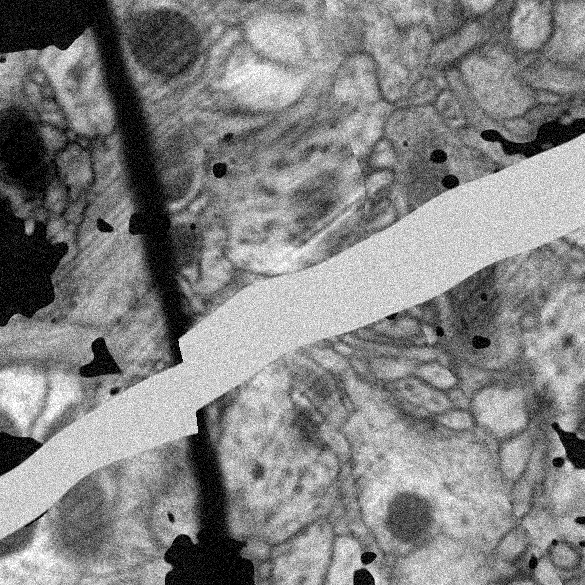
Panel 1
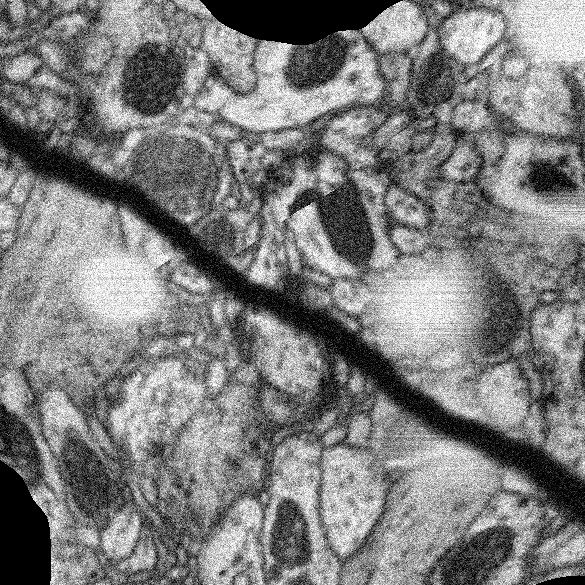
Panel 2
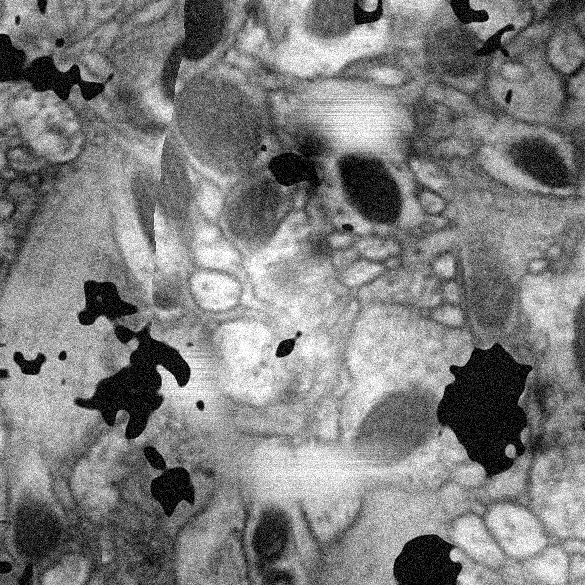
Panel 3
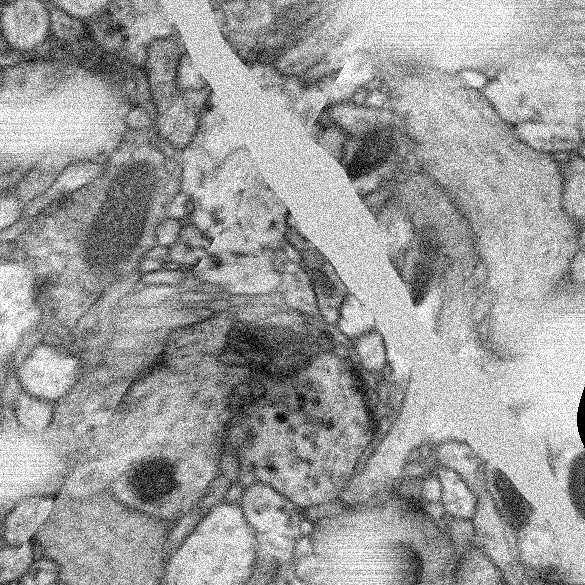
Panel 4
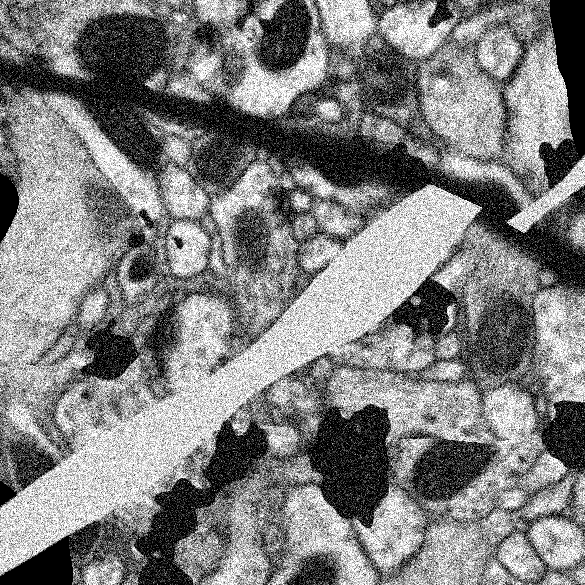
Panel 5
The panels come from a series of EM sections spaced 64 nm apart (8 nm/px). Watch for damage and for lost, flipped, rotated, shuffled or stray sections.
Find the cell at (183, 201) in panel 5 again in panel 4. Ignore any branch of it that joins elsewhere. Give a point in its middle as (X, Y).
(360, 315)

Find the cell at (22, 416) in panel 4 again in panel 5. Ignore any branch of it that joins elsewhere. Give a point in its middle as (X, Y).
(553, 464)

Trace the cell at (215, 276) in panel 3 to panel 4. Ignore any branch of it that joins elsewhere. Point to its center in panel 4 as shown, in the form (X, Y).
(373, 354)

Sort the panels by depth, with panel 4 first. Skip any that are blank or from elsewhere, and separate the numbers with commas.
4, 1, 2, 3, 5

